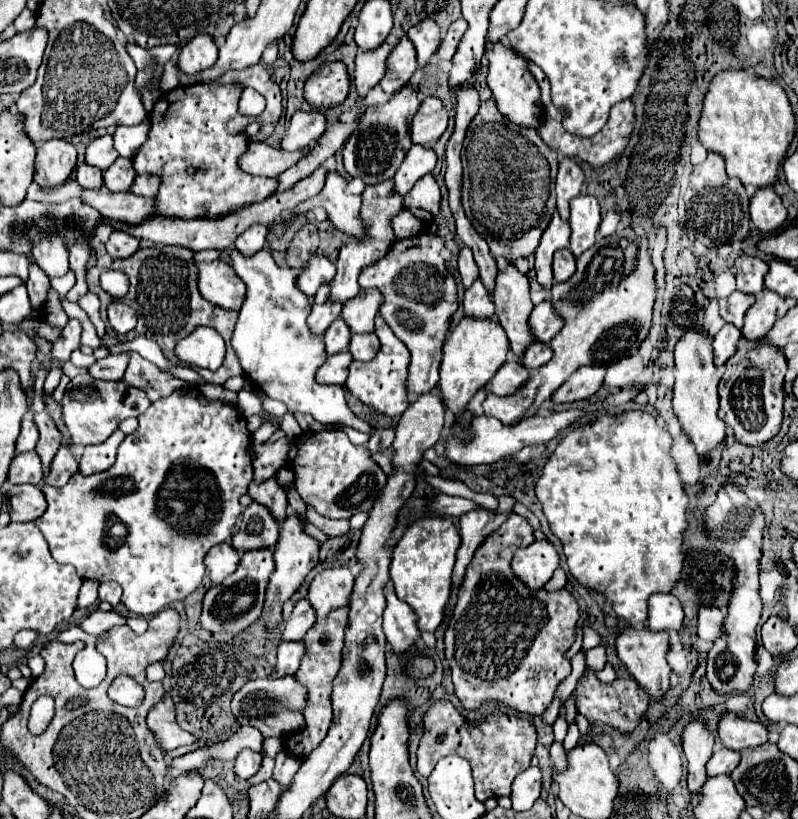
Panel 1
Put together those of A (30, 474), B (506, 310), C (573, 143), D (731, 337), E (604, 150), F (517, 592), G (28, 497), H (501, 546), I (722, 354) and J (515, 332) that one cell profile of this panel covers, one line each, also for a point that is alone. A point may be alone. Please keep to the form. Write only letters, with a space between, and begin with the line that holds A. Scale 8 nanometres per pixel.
A
B J
C E
D I
F H
G

